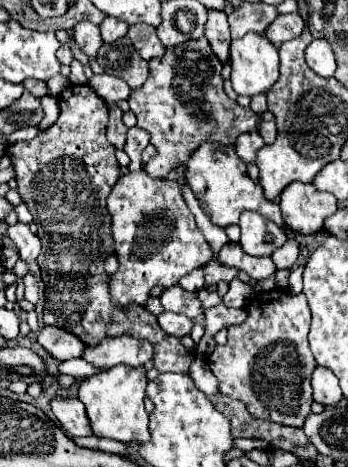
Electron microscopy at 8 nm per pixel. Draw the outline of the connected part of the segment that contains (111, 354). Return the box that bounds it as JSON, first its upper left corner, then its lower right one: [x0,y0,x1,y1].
[83,336,153,368]

